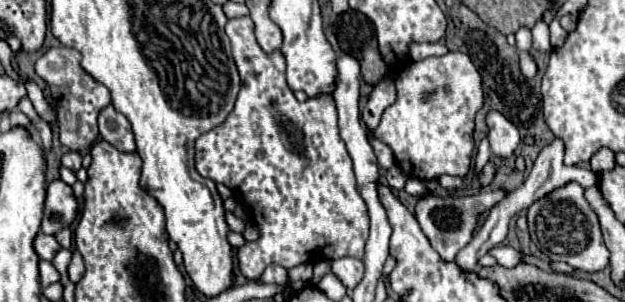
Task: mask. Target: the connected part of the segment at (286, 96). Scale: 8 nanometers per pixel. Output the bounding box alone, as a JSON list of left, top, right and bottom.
[196,17,368,281]

